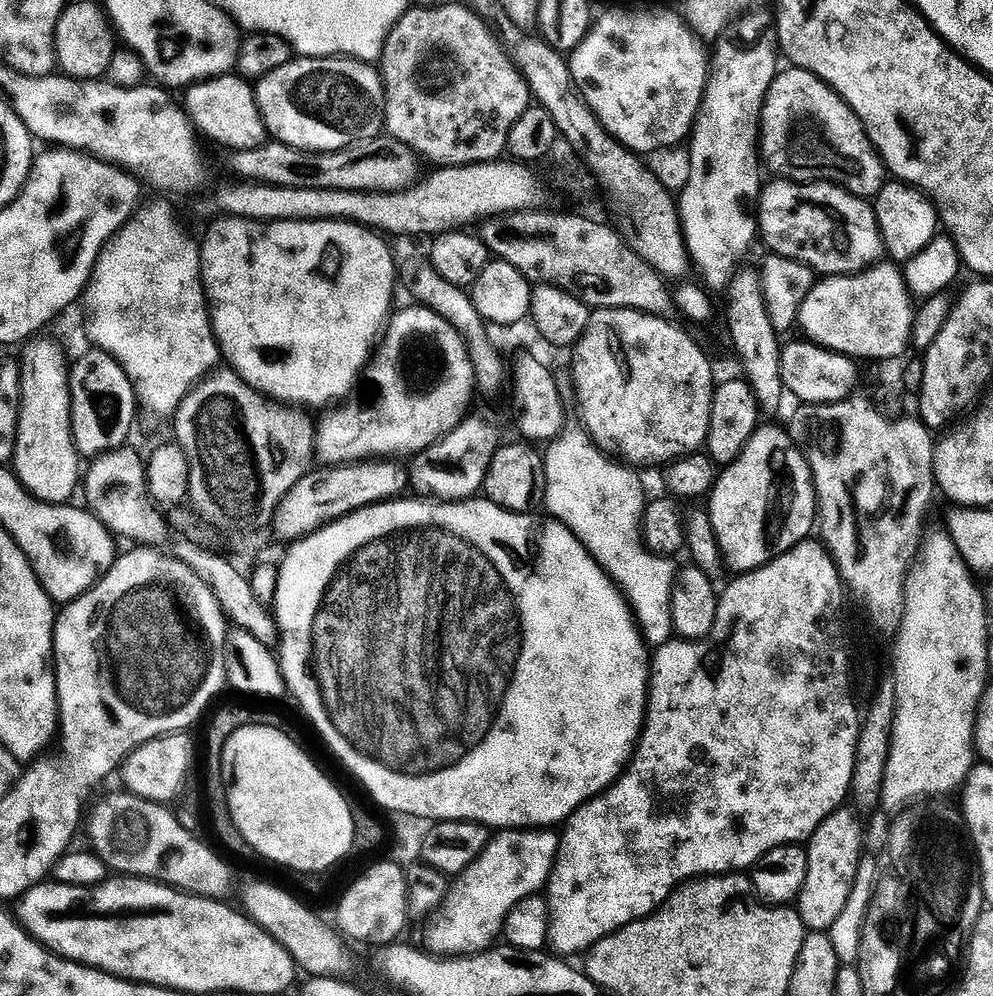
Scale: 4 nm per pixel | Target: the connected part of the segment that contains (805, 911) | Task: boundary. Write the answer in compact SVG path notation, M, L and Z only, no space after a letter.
M844 811L831 812L816 827L816 832L806 844L806 882L798 897L798 911L808 932L828 932L834 926L846 908L862 863L860 847L864 844L864 834L855 818Z

